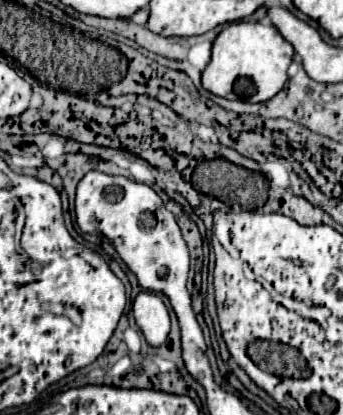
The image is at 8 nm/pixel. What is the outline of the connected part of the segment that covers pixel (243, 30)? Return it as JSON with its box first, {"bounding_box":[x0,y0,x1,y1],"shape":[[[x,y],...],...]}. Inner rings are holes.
{"bounding_box":[203,22,293,102],"shape":[[[233,22],[225,26],[213,42],[211,62],[203,70],[203,88],[227,100],[265,102],[273,98],[287,82],[287,68],[293,60],[293,46],[279,30],[263,22]]]}

